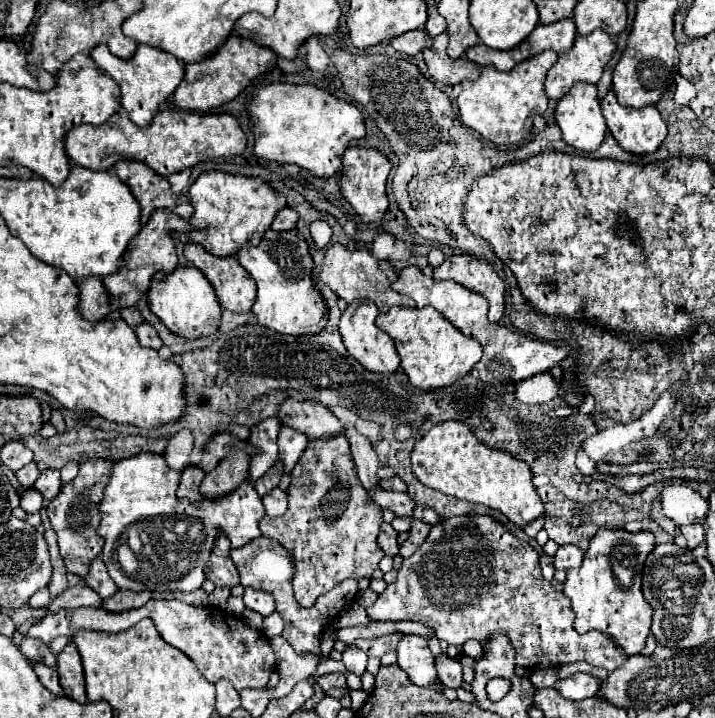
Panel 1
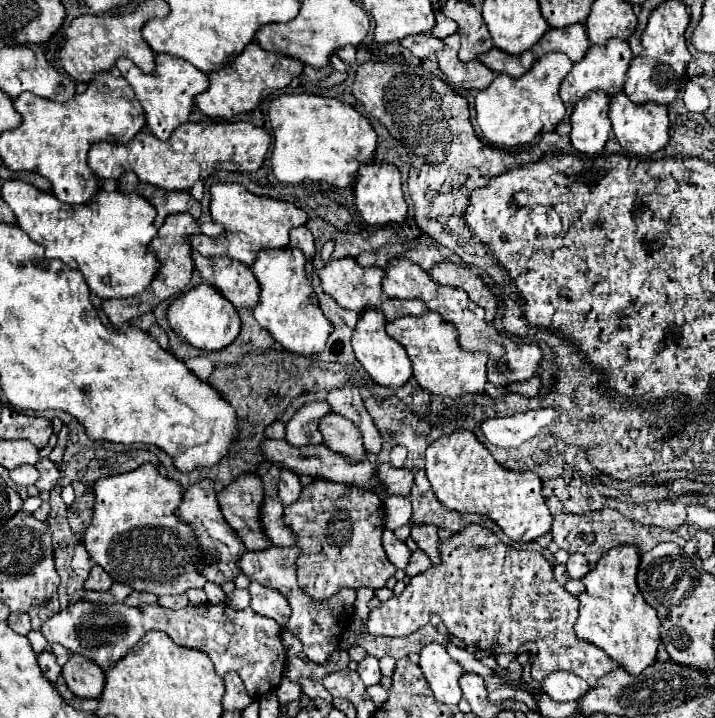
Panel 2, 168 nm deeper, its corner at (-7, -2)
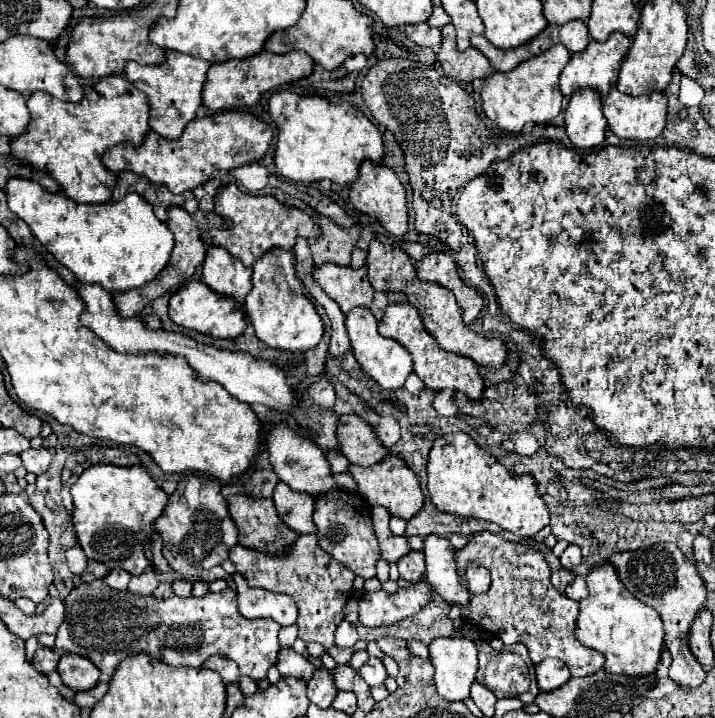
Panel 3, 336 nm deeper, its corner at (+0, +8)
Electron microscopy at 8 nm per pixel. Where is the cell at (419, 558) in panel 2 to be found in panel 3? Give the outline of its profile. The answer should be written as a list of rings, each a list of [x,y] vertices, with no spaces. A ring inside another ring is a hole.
[[[411,550],[397,562],[397,566],[401,578],[405,578],[407,582],[415,582],[425,572],[425,554],[421,550]]]

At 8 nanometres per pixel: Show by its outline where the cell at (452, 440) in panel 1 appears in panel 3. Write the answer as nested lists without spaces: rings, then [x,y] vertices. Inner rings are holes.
[[[465,432],[445,434],[433,442],[427,464],[427,490],[439,510],[489,520],[517,536],[535,536],[549,524],[549,512],[537,494],[533,474],[511,474]]]

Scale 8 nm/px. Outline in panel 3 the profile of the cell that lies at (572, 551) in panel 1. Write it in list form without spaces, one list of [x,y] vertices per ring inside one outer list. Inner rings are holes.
[[[569,544],[569,546],[565,548],[565,552],[559,556],[559,560],[561,560],[563,568],[567,568],[567,570],[577,568],[579,562],[581,562],[581,548],[575,546],[575,544]]]

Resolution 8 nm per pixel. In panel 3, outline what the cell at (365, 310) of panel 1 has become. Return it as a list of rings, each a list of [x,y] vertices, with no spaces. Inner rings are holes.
[[[355,308],[347,314],[347,332],[351,340],[351,350],[361,364],[361,368],[381,386],[381,388],[401,388],[405,384],[405,378],[413,372],[411,366],[411,354],[407,354],[407,348],[399,342],[385,338],[377,332],[377,320],[371,314],[369,308]]]

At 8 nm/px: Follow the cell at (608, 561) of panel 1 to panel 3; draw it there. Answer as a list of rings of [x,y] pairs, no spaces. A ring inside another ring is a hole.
[[[611,562],[597,564],[585,580],[589,586],[589,596],[579,602],[575,638],[583,646],[601,652],[607,658],[605,670],[611,674],[645,676],[655,672],[663,648],[663,624],[659,614],[627,592],[619,580],[617,568]]]

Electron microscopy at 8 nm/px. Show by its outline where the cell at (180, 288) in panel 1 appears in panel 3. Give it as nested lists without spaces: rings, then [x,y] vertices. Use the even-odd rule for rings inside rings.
[[[193,280],[187,282],[183,288],[179,288],[171,300],[169,300],[169,318],[183,328],[195,330],[203,336],[213,336],[213,338],[235,338],[239,336],[247,322],[245,322],[245,310],[241,308],[239,302],[213,292],[205,282]]]

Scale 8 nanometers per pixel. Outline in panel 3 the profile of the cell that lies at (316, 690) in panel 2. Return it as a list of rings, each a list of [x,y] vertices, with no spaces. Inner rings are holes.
[[[281,648],[279,658],[277,658],[277,670],[283,676],[293,676],[303,682],[309,682],[313,678],[313,674],[317,672],[317,666],[313,662],[309,662],[307,658],[295,654],[293,648]]]

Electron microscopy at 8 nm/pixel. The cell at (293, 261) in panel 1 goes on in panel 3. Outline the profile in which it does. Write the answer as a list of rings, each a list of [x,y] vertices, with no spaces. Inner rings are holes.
[[[271,248],[259,262],[253,266],[253,290],[245,298],[245,312],[255,328],[259,340],[267,346],[289,350],[289,352],[305,352],[315,348],[323,338],[323,322],[311,304],[311,300],[303,292],[303,284],[295,274],[295,254],[283,248]]]

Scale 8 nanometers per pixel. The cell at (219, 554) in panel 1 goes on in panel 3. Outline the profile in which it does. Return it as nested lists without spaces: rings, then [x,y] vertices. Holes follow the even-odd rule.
[[[187,474],[179,480],[177,490],[169,496],[167,508],[155,522],[155,530],[163,534],[163,556],[169,566],[185,576],[219,566],[229,558],[229,550],[237,544],[237,526],[229,516],[221,484],[197,474]]]

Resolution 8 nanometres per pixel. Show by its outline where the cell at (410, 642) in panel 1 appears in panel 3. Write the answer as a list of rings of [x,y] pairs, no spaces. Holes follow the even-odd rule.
[[[433,638],[429,660],[435,668],[435,686],[447,700],[465,700],[477,672],[477,648],[467,638]]]

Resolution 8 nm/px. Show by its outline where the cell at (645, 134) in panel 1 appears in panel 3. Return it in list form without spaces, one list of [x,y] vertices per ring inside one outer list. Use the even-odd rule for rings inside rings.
[[[611,88],[609,96],[603,100],[603,114],[615,136],[629,138],[629,140],[649,140],[649,138],[657,138],[665,128],[667,98],[663,92],[651,92],[633,98],[629,94],[619,92],[617,88]]]

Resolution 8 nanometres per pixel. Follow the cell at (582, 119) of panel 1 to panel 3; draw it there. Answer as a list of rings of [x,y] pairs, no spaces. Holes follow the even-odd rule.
[[[575,90],[565,108],[565,132],[577,148],[591,148],[605,138],[605,116],[601,112],[601,96],[597,90]]]

